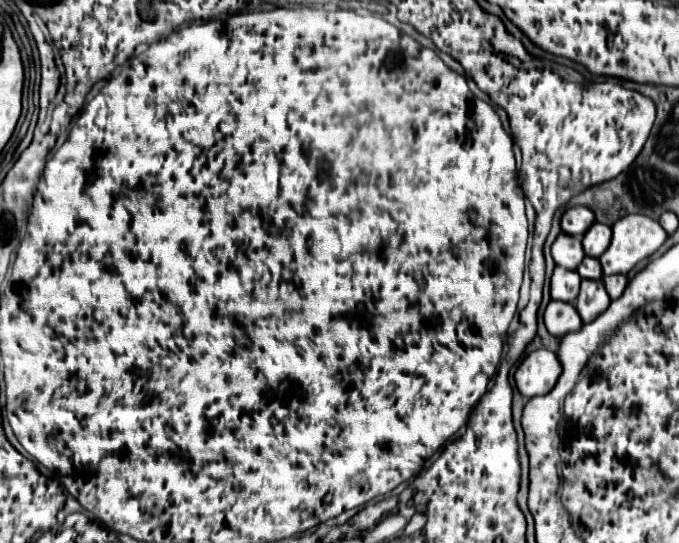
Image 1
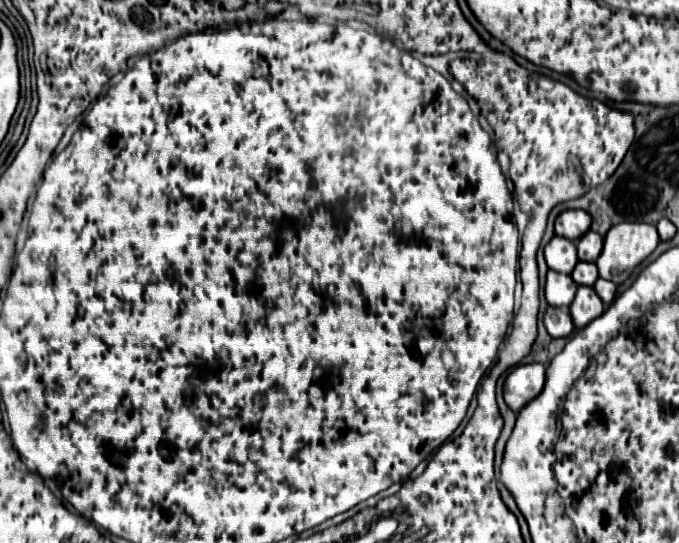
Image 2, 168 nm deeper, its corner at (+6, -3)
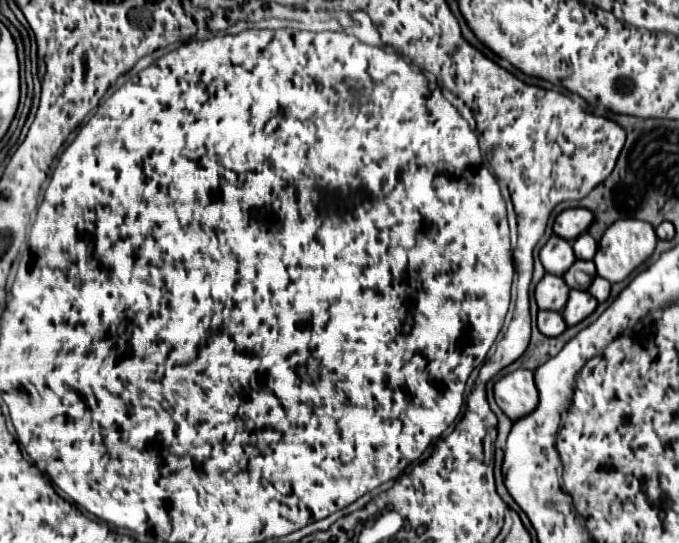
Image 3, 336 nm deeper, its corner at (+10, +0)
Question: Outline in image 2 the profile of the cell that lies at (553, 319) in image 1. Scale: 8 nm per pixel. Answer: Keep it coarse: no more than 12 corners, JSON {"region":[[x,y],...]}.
{"region":[[548,306],[544,326],[554,338],[574,330],[568,310]]}

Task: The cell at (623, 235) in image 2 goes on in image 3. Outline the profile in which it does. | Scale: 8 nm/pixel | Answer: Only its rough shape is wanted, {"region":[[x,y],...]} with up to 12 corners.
{"region":[[618,219],[594,257],[598,275],[624,281],[652,255],[650,223]]}

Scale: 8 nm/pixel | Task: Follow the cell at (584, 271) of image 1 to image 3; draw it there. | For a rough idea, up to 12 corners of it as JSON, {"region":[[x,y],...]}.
{"region":[[576,261],[564,275],[572,289],[588,289],[594,261]]}

